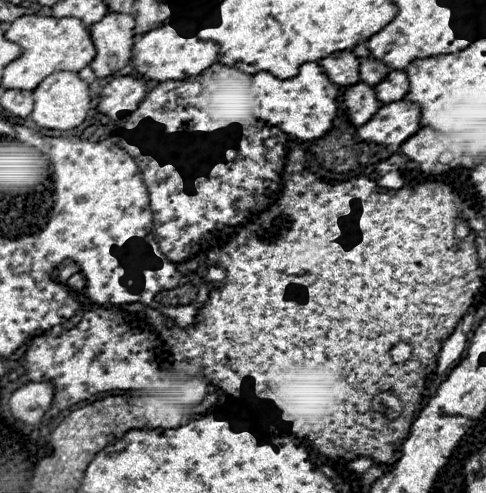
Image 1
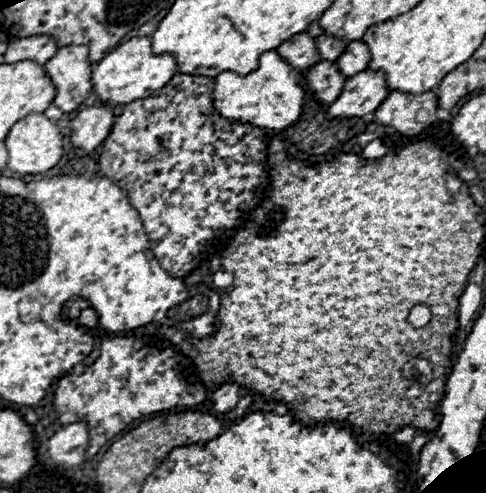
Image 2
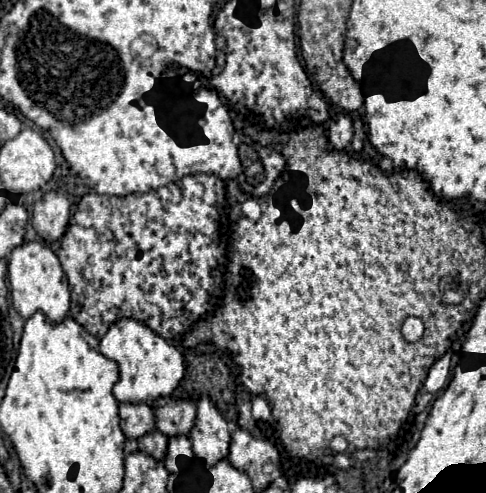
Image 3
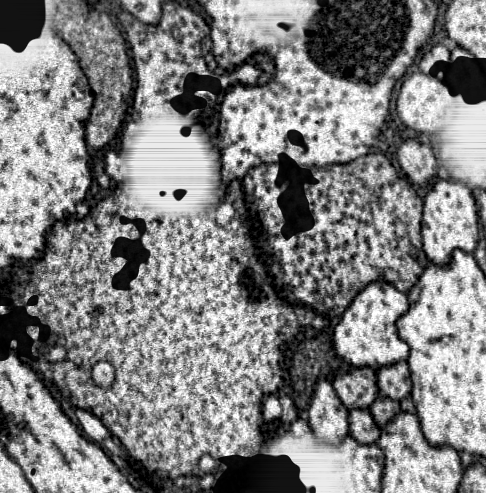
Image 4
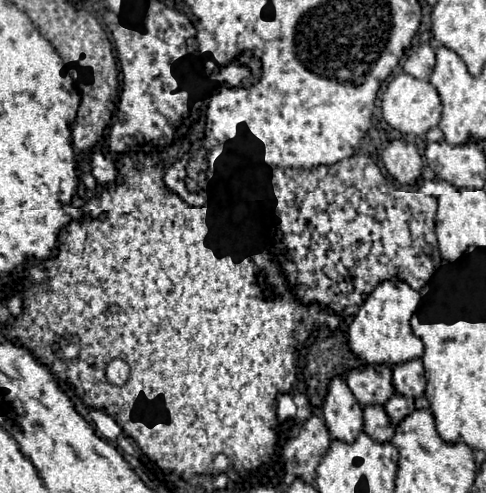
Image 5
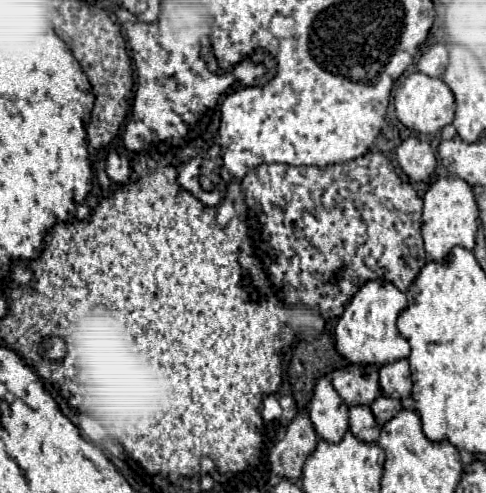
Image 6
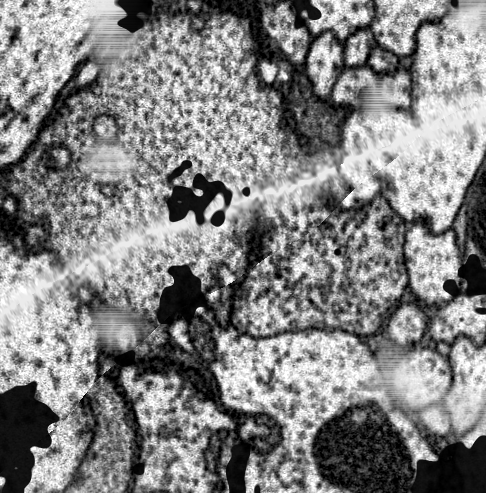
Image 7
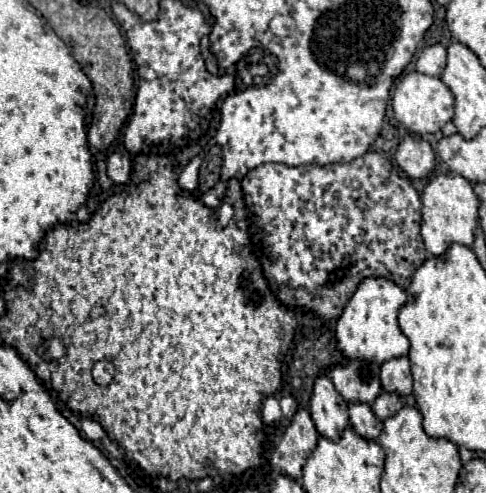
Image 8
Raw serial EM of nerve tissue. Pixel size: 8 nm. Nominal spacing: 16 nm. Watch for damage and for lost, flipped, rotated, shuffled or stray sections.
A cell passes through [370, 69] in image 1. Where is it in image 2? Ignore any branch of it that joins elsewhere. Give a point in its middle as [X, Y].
[330, 49]

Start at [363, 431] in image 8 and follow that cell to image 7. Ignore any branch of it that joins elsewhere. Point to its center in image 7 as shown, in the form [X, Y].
[357, 49]

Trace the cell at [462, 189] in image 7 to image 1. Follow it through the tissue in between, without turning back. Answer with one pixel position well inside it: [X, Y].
[300, 2]

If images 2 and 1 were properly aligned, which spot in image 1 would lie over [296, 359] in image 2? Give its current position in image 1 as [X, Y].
[270, 367]

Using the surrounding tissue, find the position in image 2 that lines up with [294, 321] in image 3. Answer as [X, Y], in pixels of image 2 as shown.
[333, 234]

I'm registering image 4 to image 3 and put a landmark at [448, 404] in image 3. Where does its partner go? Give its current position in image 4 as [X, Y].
[90, 456]

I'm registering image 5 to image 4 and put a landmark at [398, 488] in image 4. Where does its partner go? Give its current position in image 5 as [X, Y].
[412, 487]

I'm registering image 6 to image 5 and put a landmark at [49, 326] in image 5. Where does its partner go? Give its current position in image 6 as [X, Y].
[35, 327]

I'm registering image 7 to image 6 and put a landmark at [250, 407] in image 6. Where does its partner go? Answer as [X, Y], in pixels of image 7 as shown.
[247, 76]

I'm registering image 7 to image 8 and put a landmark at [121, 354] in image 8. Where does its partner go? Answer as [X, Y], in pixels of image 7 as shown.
[125, 144]

